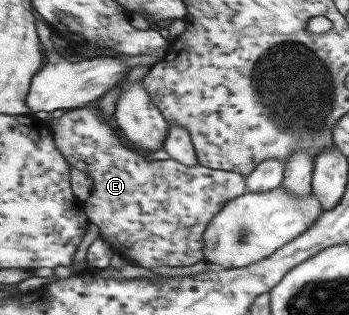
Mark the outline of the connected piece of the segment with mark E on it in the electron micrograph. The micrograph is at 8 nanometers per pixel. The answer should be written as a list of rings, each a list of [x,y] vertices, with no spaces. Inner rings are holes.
[[[90,103],[86,109],[75,109],[66,111],[64,117],[52,119],[55,141],[58,141],[58,149],[66,153],[73,167],[85,171],[93,177],[94,186],[92,196],[86,201],[86,215],[89,221],[96,224],[102,233],[102,239],[110,245],[114,243],[114,249],[124,251],[124,259],[134,259],[138,266],[148,267],[188,267],[205,261],[204,242],[205,231],[210,222],[222,212],[224,205],[231,200],[246,194],[247,176],[240,175],[237,171],[212,169],[202,164],[184,165],[181,161],[151,160],[146,155],[138,155],[136,151],[128,149],[118,131],[112,129],[110,121],[101,112],[101,109]]]

